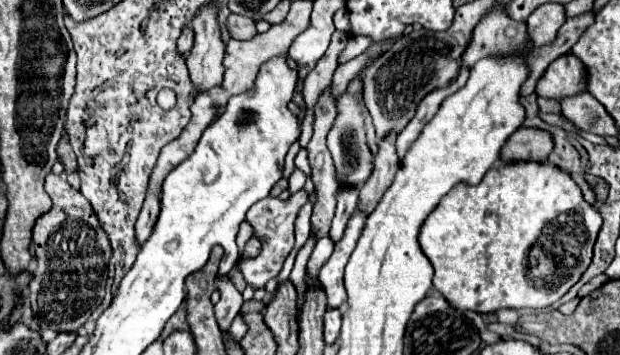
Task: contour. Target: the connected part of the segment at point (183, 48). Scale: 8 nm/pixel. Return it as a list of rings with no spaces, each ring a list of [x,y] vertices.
[[[186,27],[186,29],[182,31],[180,39],[178,39],[178,55],[186,57],[186,55],[190,53],[190,49],[192,49],[192,39],[194,39],[194,33]]]

